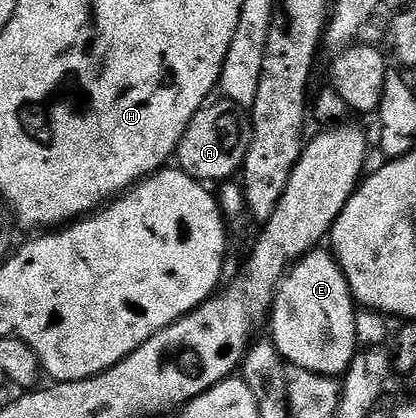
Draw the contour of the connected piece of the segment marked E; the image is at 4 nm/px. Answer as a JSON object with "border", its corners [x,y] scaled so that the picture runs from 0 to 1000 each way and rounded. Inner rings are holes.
{"border":[[[757,596],[728,610],[668,679],[659,706],[659,730],[644,756],[647,799],[659,813],[663,835],[678,847],[690,871],[740,883],[762,897],[820,902],[841,880],[865,823],[856,806],[856,718],[841,701],[841,684],[817,644],[813,622],[791,598]]]}

